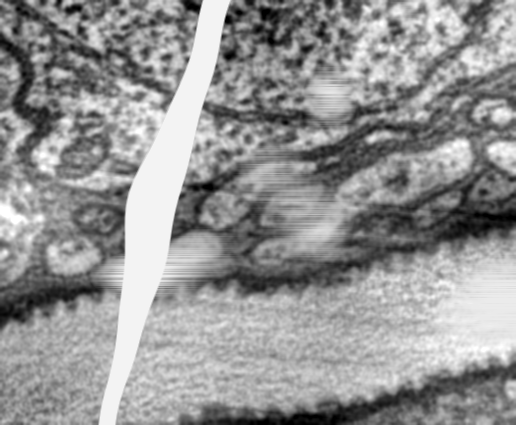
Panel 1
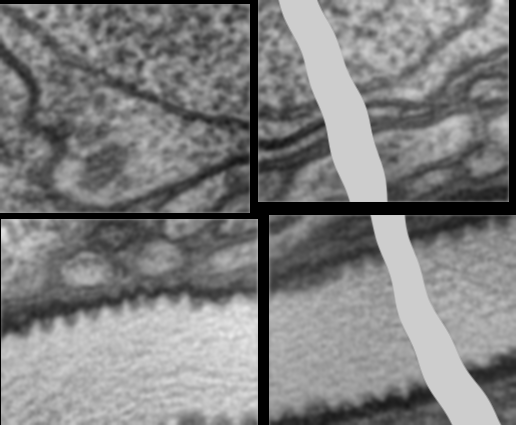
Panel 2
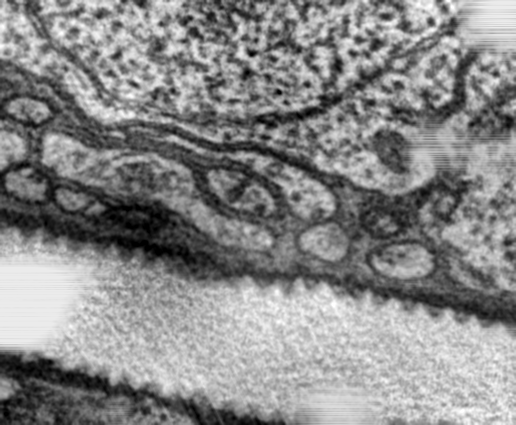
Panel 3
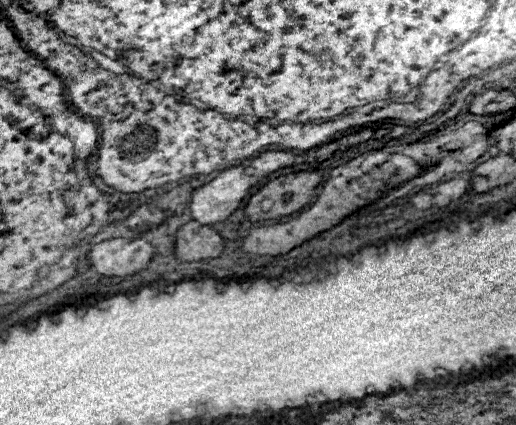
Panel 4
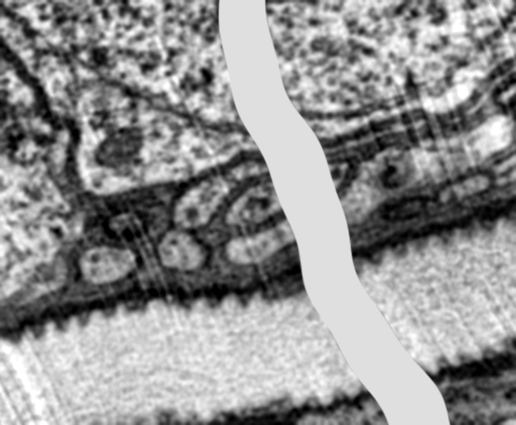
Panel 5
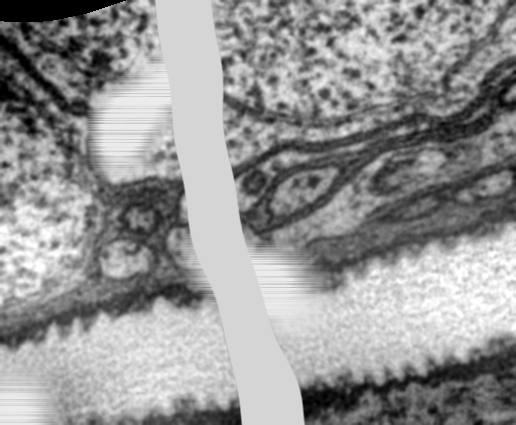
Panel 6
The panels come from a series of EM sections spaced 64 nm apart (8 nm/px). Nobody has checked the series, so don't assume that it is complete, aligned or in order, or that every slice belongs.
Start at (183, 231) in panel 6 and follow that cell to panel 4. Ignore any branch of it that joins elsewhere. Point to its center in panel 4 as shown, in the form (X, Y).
(192, 242)

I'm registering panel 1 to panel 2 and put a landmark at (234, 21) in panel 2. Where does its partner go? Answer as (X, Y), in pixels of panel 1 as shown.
(275, 14)

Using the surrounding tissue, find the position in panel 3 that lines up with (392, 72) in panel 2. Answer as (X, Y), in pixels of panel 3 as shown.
(132, 95)

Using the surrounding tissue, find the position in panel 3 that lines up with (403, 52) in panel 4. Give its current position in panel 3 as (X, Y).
(112, 58)

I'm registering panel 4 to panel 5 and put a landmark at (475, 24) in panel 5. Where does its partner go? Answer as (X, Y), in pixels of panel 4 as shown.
(446, 34)

